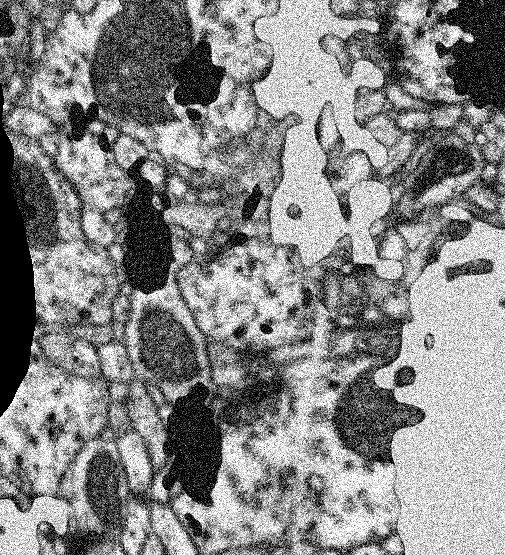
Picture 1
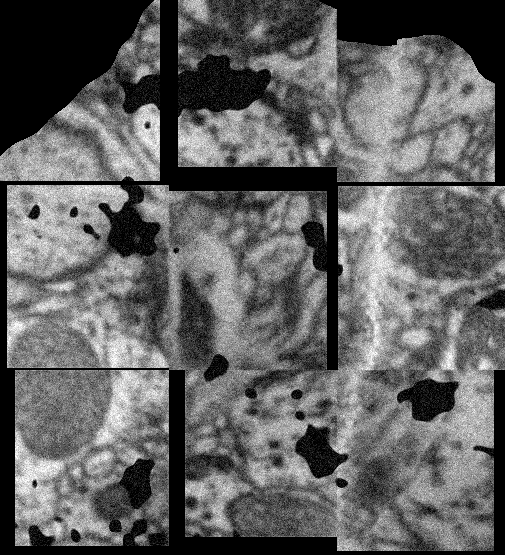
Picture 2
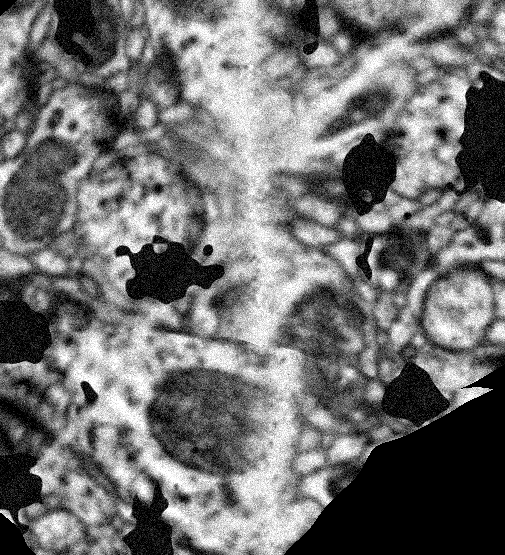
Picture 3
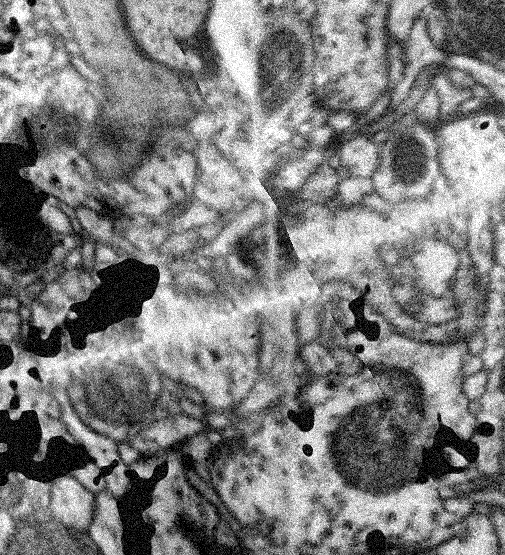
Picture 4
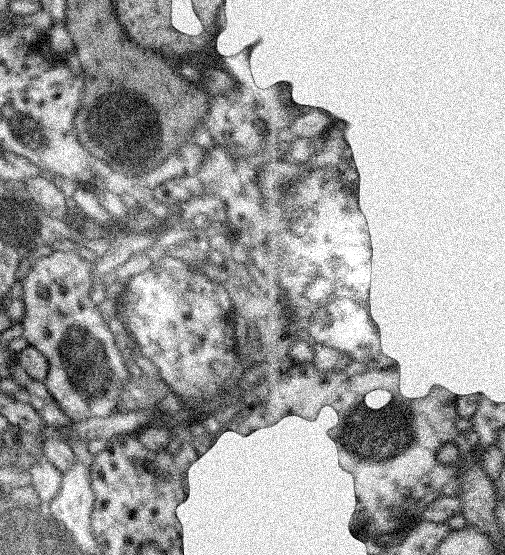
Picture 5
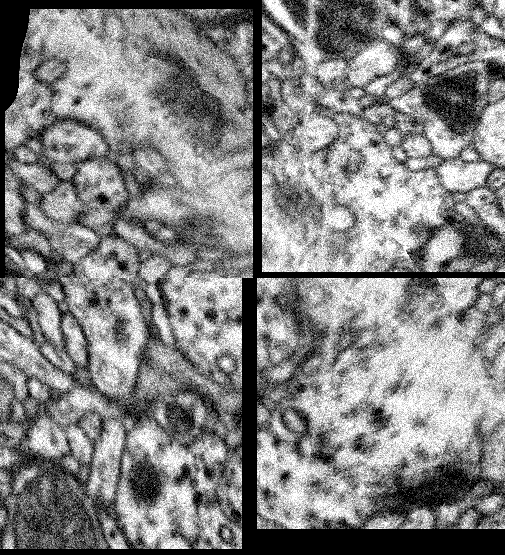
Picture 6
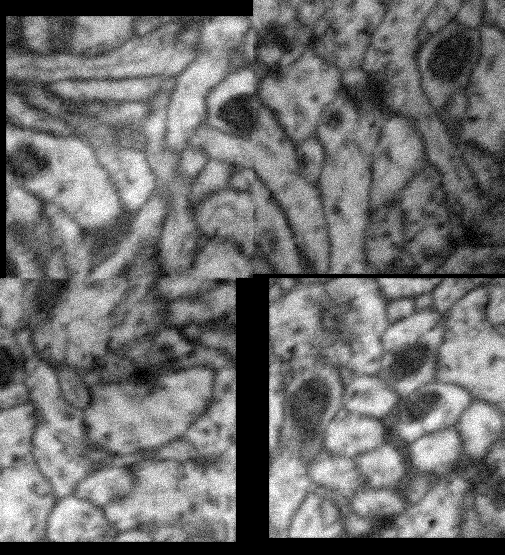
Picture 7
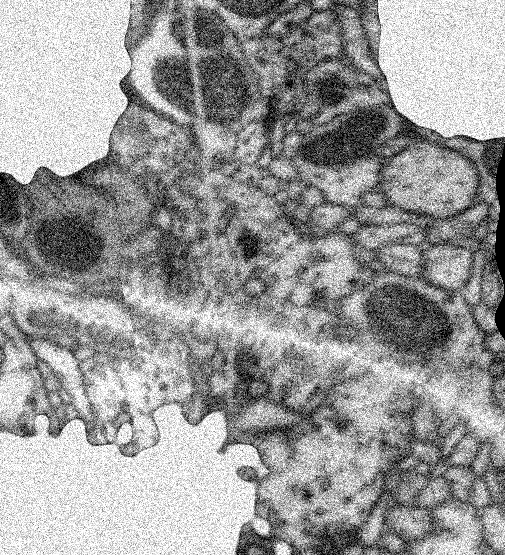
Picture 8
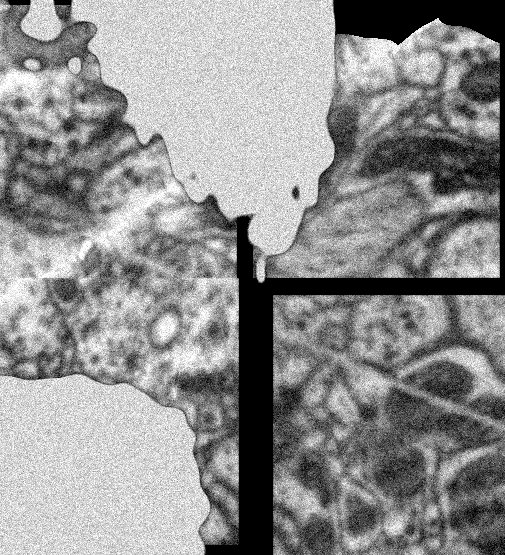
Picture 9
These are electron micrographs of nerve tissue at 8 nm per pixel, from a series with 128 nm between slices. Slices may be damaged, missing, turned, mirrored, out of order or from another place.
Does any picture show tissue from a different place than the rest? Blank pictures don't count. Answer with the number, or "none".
7

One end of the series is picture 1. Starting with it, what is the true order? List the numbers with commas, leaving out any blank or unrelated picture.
1, 2, 3, 4, 5, 6, 8, 9

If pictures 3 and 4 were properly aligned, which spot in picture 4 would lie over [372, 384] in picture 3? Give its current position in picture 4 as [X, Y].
[471, 289]

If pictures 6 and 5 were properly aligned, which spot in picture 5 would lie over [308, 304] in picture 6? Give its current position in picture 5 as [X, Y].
[246, 331]

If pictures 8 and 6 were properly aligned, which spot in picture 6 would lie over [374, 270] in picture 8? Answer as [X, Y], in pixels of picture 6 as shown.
[455, 206]

